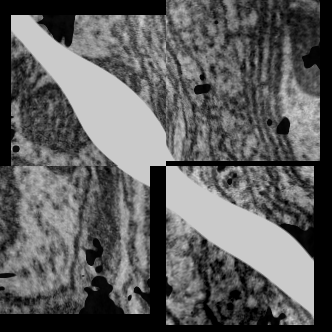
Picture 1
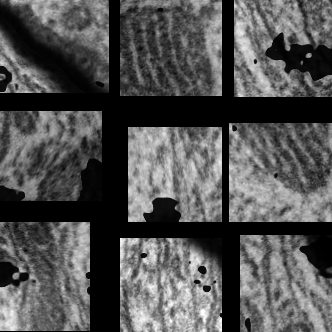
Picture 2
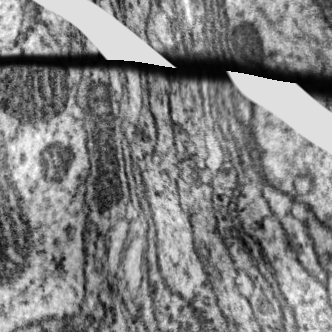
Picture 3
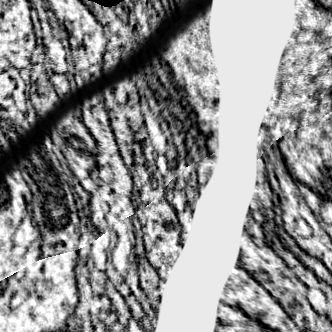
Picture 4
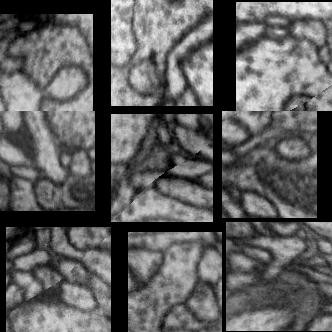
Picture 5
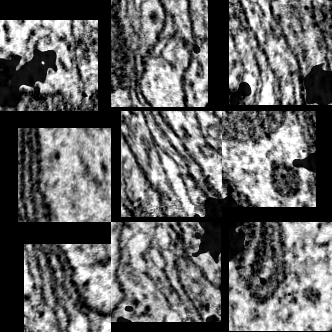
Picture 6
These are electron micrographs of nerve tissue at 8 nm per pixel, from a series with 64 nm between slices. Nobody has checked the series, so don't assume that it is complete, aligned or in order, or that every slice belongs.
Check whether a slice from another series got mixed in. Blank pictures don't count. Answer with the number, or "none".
5

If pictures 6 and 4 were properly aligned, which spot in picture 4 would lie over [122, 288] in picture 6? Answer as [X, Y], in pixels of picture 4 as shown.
[82, 291]

